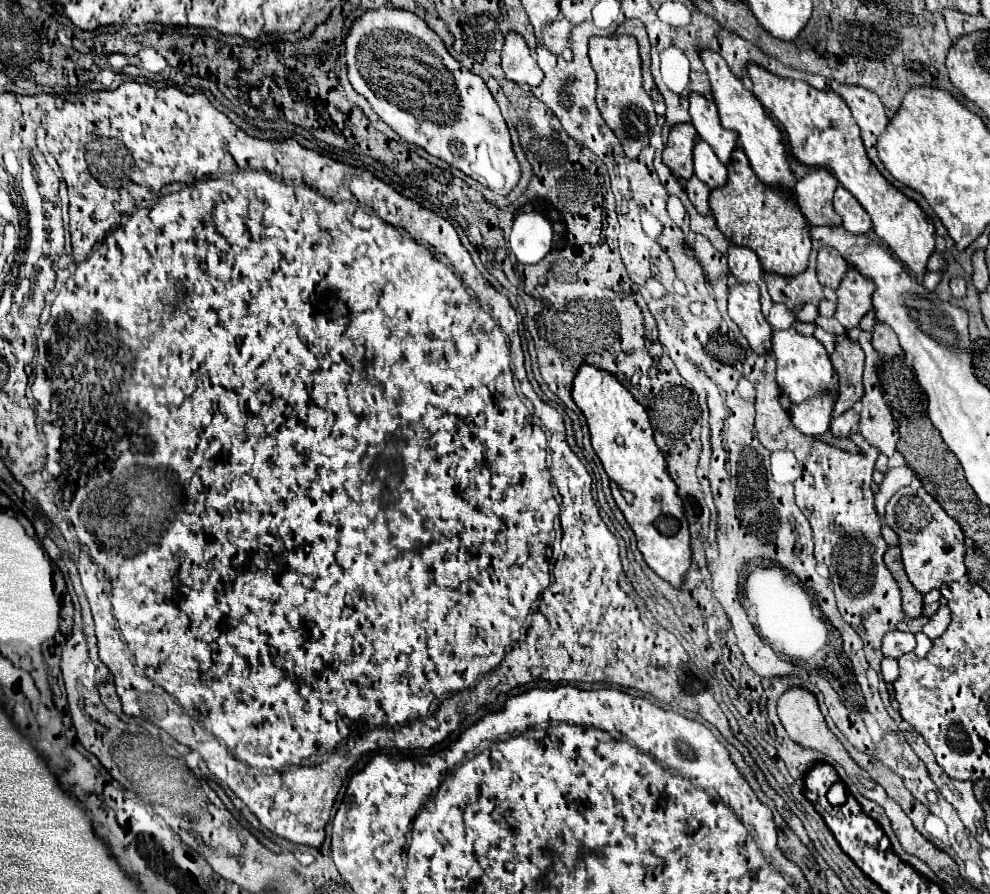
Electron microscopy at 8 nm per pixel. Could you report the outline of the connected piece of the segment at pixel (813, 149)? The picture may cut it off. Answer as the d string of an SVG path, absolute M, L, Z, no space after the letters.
M748 63L746 75L760 103L784 125L792 155L806 167L826 167L834 171L840 185L846 187L870 215L876 235L916 273L916 277L924 277L926 261L934 251L934 225L922 207L888 183L868 159L860 129L844 99L836 93L814 89L804 81L776 77L756 63Z

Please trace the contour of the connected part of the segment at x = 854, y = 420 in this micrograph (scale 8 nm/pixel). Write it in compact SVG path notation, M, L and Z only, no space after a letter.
M848 409L844 415L840 415L838 419L832 421L830 429L832 429L834 437L848 437L856 429L858 421L860 421L860 415L854 409Z

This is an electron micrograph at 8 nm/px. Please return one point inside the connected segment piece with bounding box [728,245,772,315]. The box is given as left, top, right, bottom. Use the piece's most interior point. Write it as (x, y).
(742, 261)

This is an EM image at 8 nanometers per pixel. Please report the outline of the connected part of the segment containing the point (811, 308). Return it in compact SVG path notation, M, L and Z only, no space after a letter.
M806 303L800 311L796 311L796 319L802 323L814 323L818 317L818 309L812 303Z

